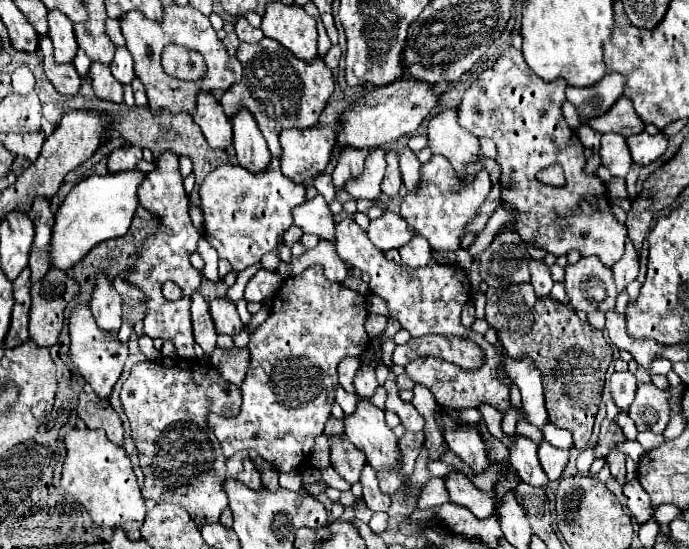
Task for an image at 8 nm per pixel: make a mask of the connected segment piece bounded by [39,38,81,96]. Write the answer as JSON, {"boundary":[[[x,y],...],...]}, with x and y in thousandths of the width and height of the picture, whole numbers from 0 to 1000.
{"boundary":[[[71,69],[57,73],[57,95],[62,98],[65,135],[74,146],[74,153],[80,157],[80,164],[89,171],[109,175],[118,160],[118,138],[112,135],[109,120],[106,117],[83,117],[77,109],[77,80]]]}

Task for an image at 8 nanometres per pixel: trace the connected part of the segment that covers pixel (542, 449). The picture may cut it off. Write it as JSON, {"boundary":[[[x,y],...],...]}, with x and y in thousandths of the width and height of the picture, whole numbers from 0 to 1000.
{"boundary":[[[788,805],[782,812],[782,838],[785,838],[785,849],[788,849],[791,863],[797,867],[797,874],[808,874],[814,867],[817,852],[823,849],[826,820],[814,820],[814,816],[806,816],[806,812]]]}

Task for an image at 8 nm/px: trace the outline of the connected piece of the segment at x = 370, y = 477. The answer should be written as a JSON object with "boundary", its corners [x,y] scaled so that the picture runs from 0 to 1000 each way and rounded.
{"boundary":[[[536,845],[527,852],[524,885],[527,885],[527,914],[533,918],[536,929],[541,929],[541,933],[562,933],[562,929],[565,929],[565,922],[567,922],[567,903],[565,903],[565,900],[556,900],[556,896],[550,893],[544,860],[541,860],[541,852],[538,852]]]}

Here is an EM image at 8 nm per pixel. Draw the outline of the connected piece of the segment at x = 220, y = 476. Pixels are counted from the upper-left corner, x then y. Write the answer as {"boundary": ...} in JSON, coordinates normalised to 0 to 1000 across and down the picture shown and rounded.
{"boundary":[[[263,648],[199,659],[179,699],[176,732],[190,769],[190,794],[202,820],[202,838],[210,863],[208,907],[266,922],[277,936],[283,954],[292,962],[295,954],[318,951],[324,925],[329,925],[329,900],[324,893],[324,878],[329,871],[338,867],[341,874],[350,874],[356,885],[367,893],[382,889],[379,863],[364,838],[356,838],[353,831],[338,831],[327,838],[321,816],[309,816],[309,783],[300,776],[300,754],[312,750],[325,760],[337,760],[344,758],[350,747],[350,710],[327,696],[309,667],[292,667],[286,663],[286,656],[271,656]]]}

